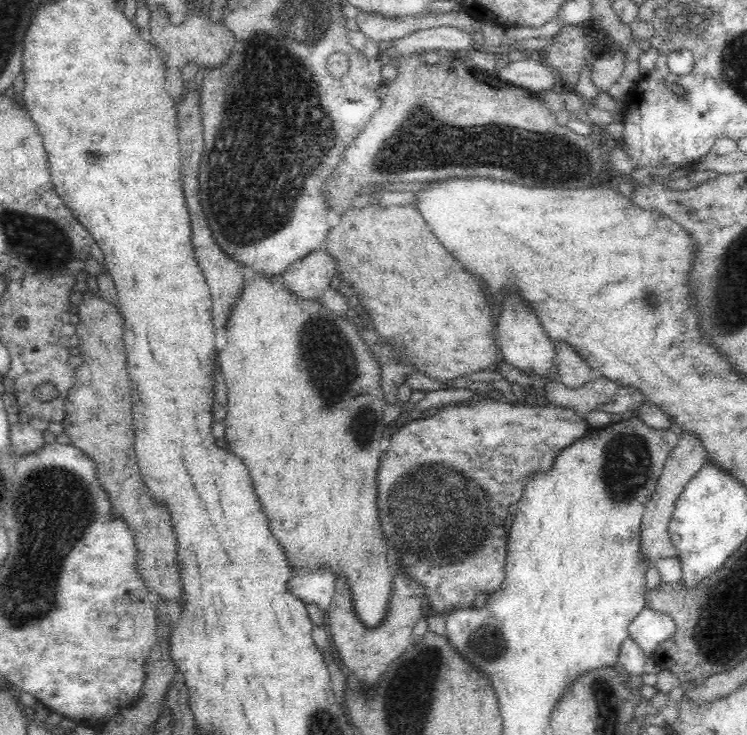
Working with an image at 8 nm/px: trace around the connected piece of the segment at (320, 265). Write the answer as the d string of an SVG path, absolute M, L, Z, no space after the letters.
M326 251L309 253L288 266L283 274L285 287L301 300L318 302L335 276L336 266L337 262Z

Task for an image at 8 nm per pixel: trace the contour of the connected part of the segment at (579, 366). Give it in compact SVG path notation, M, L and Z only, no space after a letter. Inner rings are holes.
M558 343L555 346L555 366L558 381L569 389L577 389L580 386L586 386L590 382L591 368L587 362L582 360L574 349L566 343Z

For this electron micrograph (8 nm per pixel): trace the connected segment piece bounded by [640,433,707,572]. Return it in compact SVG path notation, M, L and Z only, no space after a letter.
M694 433L681 434L678 444L672 449L664 470L656 484L655 492L647 502L641 523L640 532L640 563L646 567L646 572L652 567L656 568L657 562L663 558L676 557L678 551L672 544L668 527L671 522L673 508L679 494L684 490L687 482L706 464L707 456L704 445Z

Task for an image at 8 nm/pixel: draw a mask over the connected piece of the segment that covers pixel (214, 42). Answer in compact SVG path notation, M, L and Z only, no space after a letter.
M164 9L151 11L149 22L150 42L156 47L156 50L166 54L166 58L164 58L164 68L166 70L173 68L181 72L188 63L195 62L198 68L211 71L225 63L225 60L233 53L236 38L221 20L217 22L208 20L210 20L208 11L198 13L194 9L189 9L185 21L178 26L174 26L168 21L168 15L166 15Z

